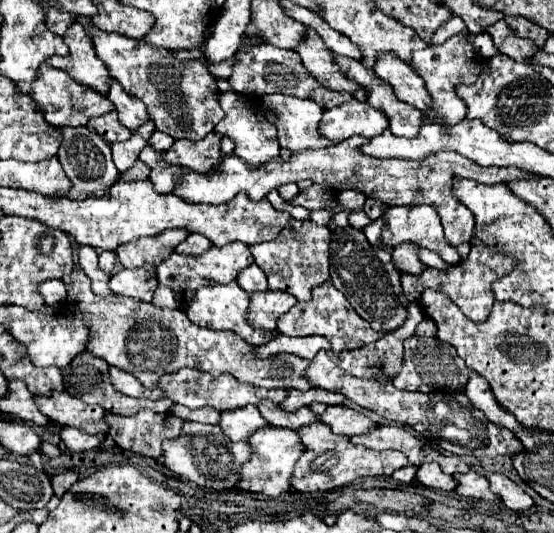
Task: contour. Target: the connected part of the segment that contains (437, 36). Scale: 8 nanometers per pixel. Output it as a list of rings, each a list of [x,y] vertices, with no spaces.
[[[451,16],[445,24],[441,24],[441,28],[437,28],[437,32],[433,34],[431,44],[433,44],[433,46],[439,46],[439,44],[443,44],[447,38],[451,38],[451,36],[455,36],[455,34],[459,34],[459,32],[467,32],[467,28],[465,28],[465,24],[463,24],[457,16]]]

